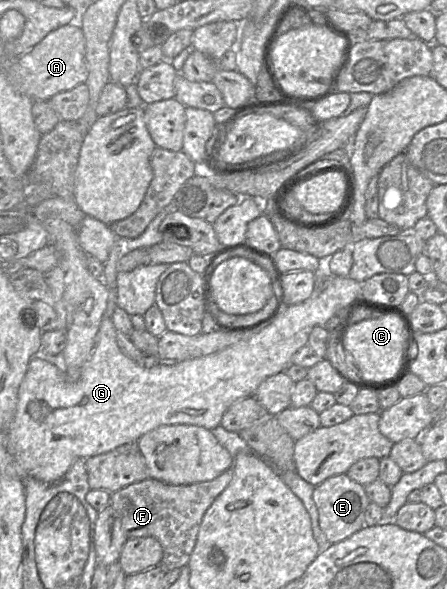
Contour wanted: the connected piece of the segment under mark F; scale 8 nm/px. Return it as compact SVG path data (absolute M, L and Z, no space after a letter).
M232 468L211 481L190 485L169 485L148 478L111 494L109 505L120 518L128 539L153 537L158 540L163 549L163 557L158 566L167 573L187 566L205 512L232 478Z

